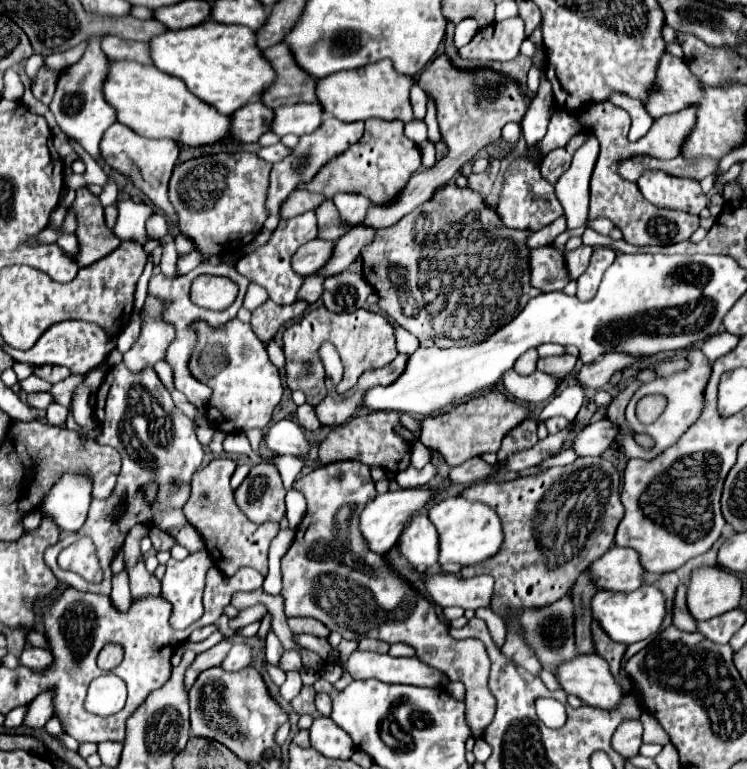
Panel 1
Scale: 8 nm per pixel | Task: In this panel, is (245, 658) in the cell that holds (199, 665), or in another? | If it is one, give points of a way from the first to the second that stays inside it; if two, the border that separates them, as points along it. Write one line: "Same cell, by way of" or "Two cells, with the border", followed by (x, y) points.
Two cells, with the border (220, 666), (221, 662), (225, 659), (225, 656), (227, 656), (229, 650), (232, 648), (233, 640)

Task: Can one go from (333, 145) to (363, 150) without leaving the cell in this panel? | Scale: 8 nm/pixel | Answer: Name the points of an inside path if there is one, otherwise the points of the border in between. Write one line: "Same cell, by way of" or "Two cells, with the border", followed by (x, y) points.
Two cells, with the border (300, 189), (300, 185), (312, 182), (315, 176), (328, 163), (332, 163), (337, 156), (344, 154), (363, 137), (364, 121)

